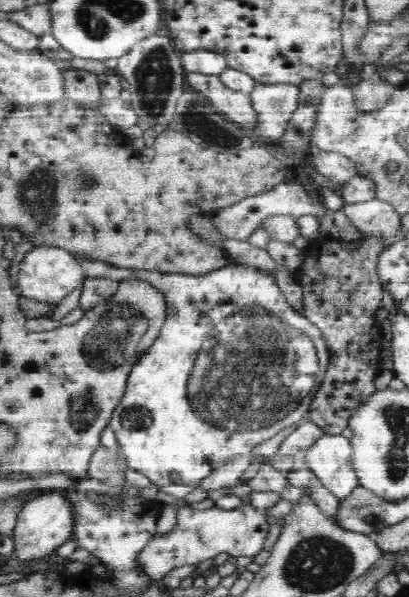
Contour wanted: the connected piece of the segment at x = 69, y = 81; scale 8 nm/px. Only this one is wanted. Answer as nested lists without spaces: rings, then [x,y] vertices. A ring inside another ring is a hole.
[[[69,68],[61,71],[64,103],[95,110],[95,101],[101,97],[96,74],[85,69]]]

